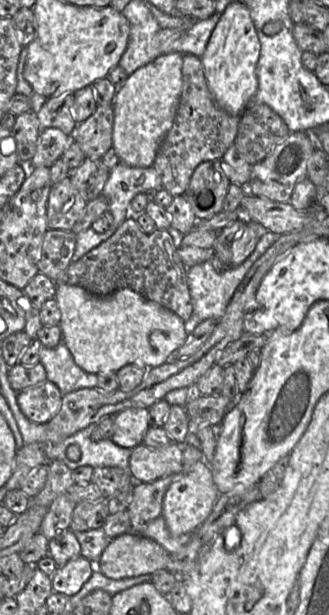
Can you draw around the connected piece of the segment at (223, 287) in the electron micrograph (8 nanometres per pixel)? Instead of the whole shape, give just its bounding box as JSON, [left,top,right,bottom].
[187,230,278,322]

